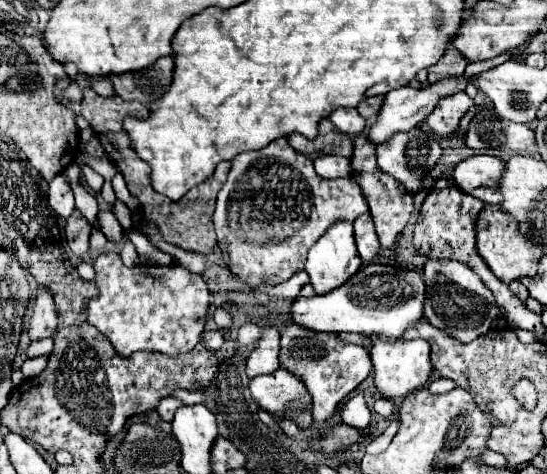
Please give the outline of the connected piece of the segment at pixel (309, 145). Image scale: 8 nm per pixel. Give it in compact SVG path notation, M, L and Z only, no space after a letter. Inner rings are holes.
M323 119L319 123L317 139L307 139L307 137L295 133L295 135L289 135L289 143L303 155L331 153L331 155L351 157L351 151L353 151L353 141L345 133L337 131L329 119Z

